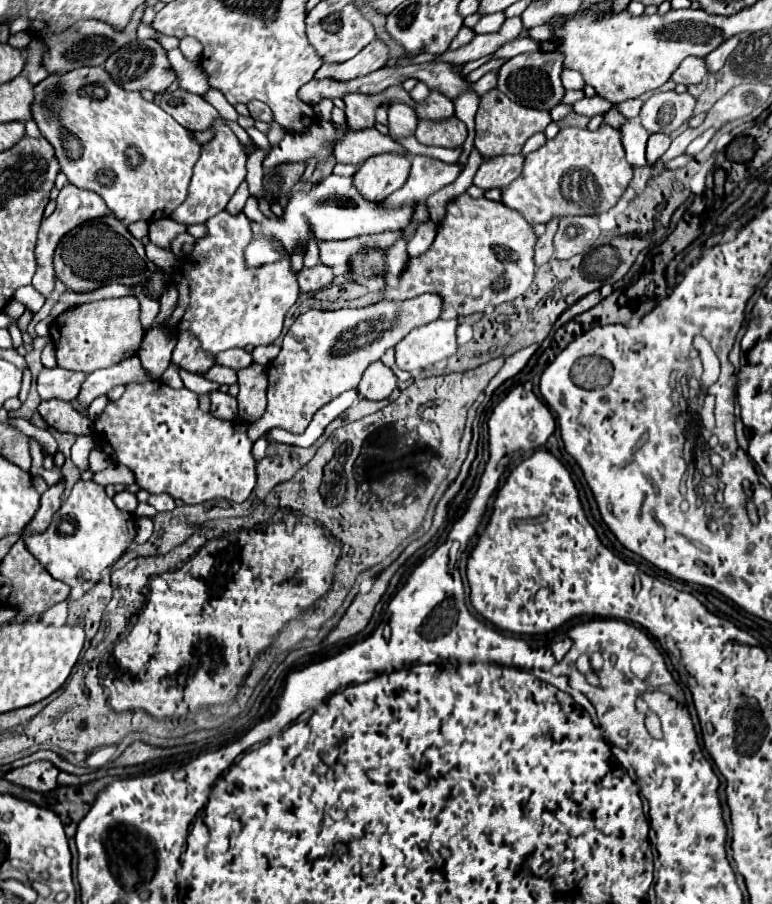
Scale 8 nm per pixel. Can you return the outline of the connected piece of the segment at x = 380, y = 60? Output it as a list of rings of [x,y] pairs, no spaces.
[[[374,40],[364,50],[360,50],[354,58],[342,62],[342,64],[322,64],[316,72],[316,78],[334,78],[334,80],[352,80],[358,76],[364,76],[372,70],[378,70],[386,64],[388,48]]]

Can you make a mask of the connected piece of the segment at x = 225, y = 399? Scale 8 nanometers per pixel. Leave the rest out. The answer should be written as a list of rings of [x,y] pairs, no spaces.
[[[212,390],[210,394],[210,414],[220,418],[220,420],[234,420],[238,416],[238,404],[236,404],[236,398],[226,394],[226,392],[220,392],[220,390]]]

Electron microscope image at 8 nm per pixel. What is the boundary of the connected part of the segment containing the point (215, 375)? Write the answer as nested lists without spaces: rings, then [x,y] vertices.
[[[214,364],[206,374],[204,374],[206,380],[210,382],[216,382],[216,384],[234,384],[236,382],[236,372],[232,368],[226,368],[226,366],[218,366]]]

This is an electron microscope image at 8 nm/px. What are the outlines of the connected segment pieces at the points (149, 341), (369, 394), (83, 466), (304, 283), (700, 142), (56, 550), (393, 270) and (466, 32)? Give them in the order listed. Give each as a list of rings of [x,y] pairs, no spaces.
[[[150,328],[146,334],[144,334],[144,340],[142,340],[142,346],[138,350],[138,356],[142,360],[142,366],[158,380],[162,376],[162,372],[168,368],[170,364],[170,354],[176,346],[176,340],[178,336],[172,336],[168,334],[166,330],[162,328]]]
[[[378,360],[378,362],[372,362],[364,370],[364,376],[358,384],[358,392],[368,400],[382,400],[392,394],[392,390],[396,388],[396,382],[398,382],[398,378],[396,378],[394,370],[384,366]]]
[[[78,436],[78,440],[72,446],[72,462],[78,466],[80,472],[88,470],[88,454],[94,446],[94,438],[92,436]]]
[[[326,264],[300,270],[300,292],[316,292],[334,280],[334,272]]]
[[[716,128],[706,130],[704,134],[700,134],[700,136],[698,136],[690,146],[688,146],[688,150],[686,150],[686,152],[688,152],[688,154],[698,154],[700,150],[704,150],[704,146],[712,140],[712,136],[714,136],[714,134],[716,134]]]
[[[76,482],[70,496],[64,500],[60,510],[54,514],[50,528],[44,534],[34,534],[34,536],[24,536],[24,542],[28,550],[36,556],[36,560],[60,582],[68,586],[80,586],[84,592],[100,578],[102,572],[106,572],[132,544],[136,536],[136,518],[130,512],[120,510],[112,498],[106,496],[104,488],[98,486],[96,482]]]
[[[398,240],[394,246],[388,248],[386,252],[386,268],[392,276],[400,276],[408,264],[410,256],[406,252],[406,240]]]
[[[462,26],[460,28],[460,32],[458,32],[458,36],[452,40],[452,44],[450,44],[450,50],[458,50],[458,48],[462,48],[462,46],[466,46],[468,42],[472,42],[472,38],[476,36],[476,32],[472,30],[472,28],[468,28],[468,26]]]

